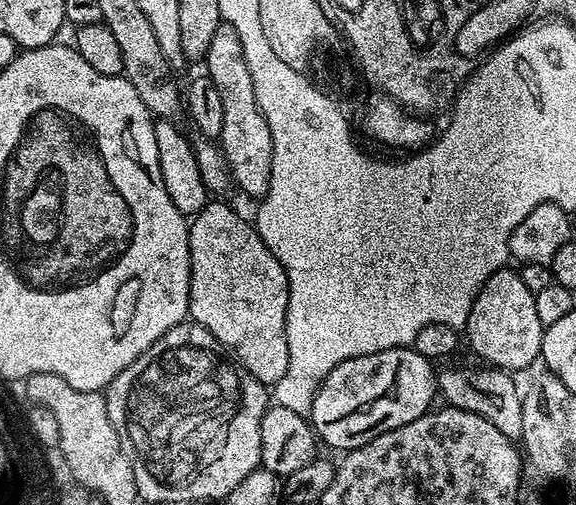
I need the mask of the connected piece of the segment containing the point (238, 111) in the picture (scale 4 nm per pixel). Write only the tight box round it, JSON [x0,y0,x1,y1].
[205,21,271,201]

